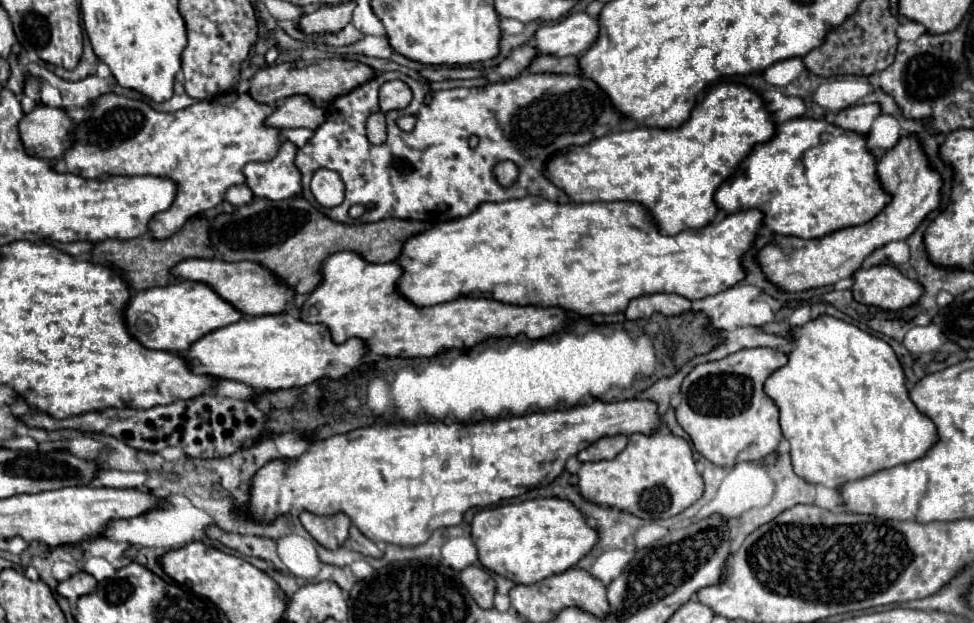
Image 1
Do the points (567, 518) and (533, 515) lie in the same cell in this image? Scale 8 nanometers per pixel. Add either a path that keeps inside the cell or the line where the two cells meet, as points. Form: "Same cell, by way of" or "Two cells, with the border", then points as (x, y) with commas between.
Same cell, by way of (565, 514), (556, 516)

